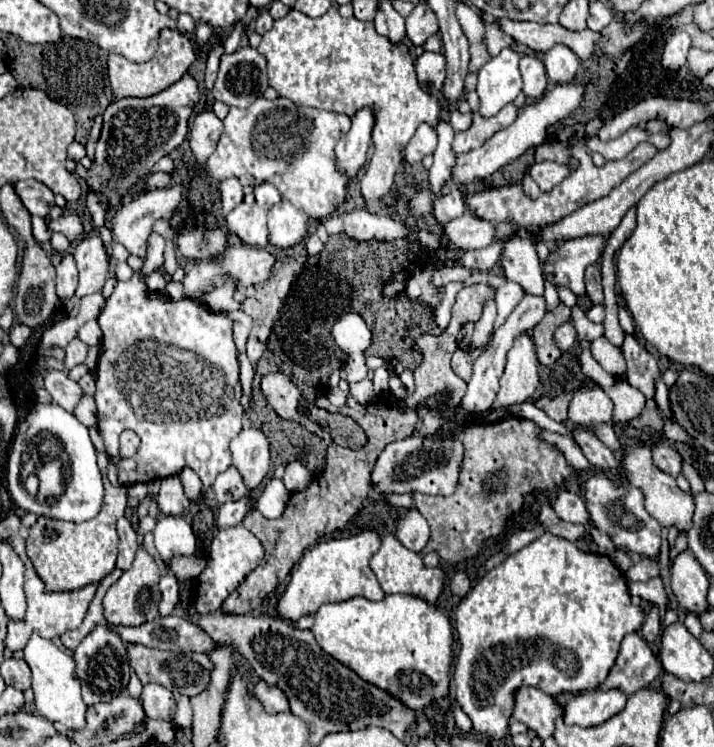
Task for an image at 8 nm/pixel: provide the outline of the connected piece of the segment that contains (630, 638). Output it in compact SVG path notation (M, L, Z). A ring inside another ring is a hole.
M630 633L622 639L618 659L604 681L604 689L620 689L626 695L648 687L662 673L660 661L652 655L648 643L638 635Z

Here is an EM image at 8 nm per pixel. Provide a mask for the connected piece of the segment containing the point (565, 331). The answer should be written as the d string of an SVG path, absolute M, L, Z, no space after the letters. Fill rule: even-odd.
M564 323L554 331L554 343L560 351L568 351L574 345L574 341L576 341L576 331L570 323Z

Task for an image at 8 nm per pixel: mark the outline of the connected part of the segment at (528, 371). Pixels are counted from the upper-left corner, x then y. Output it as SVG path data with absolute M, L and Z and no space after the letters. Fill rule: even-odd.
M522 333L514 339L508 351L508 363L500 379L500 393L484 419L498 421L506 417L508 405L532 399L536 387L538 387L538 361L534 353L534 343L528 333Z

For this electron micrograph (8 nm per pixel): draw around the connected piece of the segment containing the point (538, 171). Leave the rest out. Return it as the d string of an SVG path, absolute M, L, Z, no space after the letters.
M542 161L532 167L532 179L538 183L542 193L554 189L568 175L570 175L570 169L566 165L558 165L554 161Z

